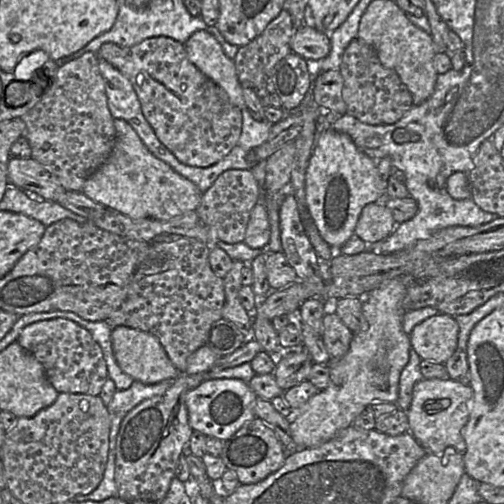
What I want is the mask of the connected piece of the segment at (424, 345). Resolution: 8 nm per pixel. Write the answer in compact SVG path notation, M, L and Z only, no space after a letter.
M436 314L417 324L410 333L410 343L421 359L445 364L458 349L459 326L453 316Z

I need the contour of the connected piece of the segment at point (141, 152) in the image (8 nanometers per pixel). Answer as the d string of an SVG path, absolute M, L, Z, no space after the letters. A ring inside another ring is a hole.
M114 119L116 141L107 160L86 180L81 192L93 201L114 209L132 219L169 220L196 210L202 192L196 184L155 157L131 125Z

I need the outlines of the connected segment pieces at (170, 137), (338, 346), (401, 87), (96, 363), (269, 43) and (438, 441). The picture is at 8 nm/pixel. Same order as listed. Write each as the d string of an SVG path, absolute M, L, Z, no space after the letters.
M159 36L143 40L131 47L108 42L97 52L126 76L137 94L142 113L160 142L182 163L209 167L223 159L238 143L242 132L242 111L234 106L225 91L204 75L188 58L183 43Z
M325 313L322 323L320 336L326 350L331 359L340 359L348 352L354 334L336 313Z
M356 38L345 50L339 72L343 78L342 97L346 114L369 125L389 125L399 121L414 106L412 95L397 73L385 68L375 50Z
M54 318L31 323L22 329L16 342L43 365L47 378L59 393L97 396L108 379L100 345L87 329L72 320Z
M283 9L249 44L239 47L234 58L242 88L255 89L267 82L274 67L290 53L294 25L289 12Z
M423 378L415 384L412 402L407 410L409 432L429 453L441 454L452 450L464 453L466 442L463 428L470 418L473 396L470 385L463 385L451 378L447 380Z

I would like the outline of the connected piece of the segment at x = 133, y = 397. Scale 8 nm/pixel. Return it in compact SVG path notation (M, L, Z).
M176 378L167 379L156 384L144 384L134 380L130 388L117 390L115 392L112 401L107 406L111 419L111 429L109 435L108 459L104 475L100 484L94 491L87 495L79 495L84 498L84 500L98 497L103 492L107 491L106 487L110 486L110 481L113 482L117 435L120 430L120 425L126 415L143 401L166 392L173 385L175 379Z

